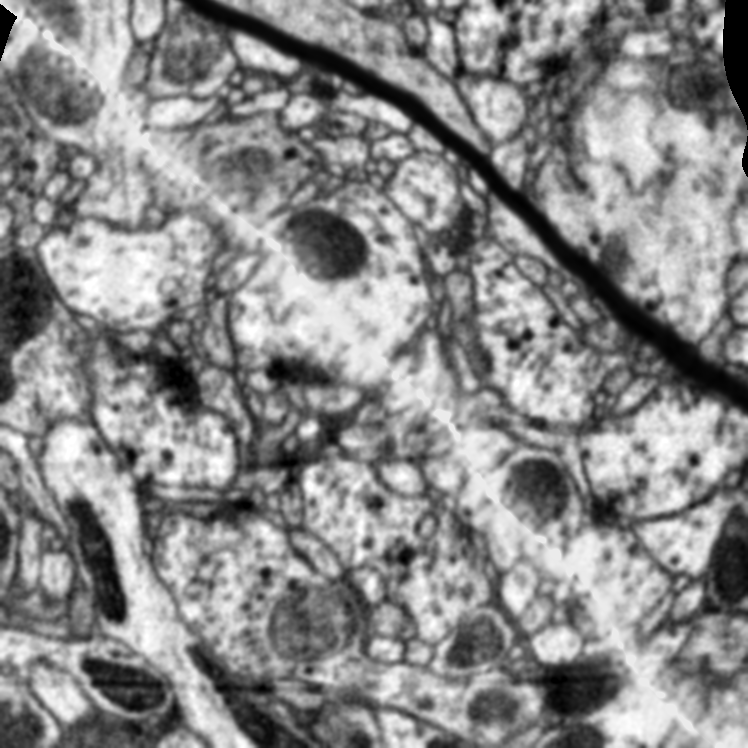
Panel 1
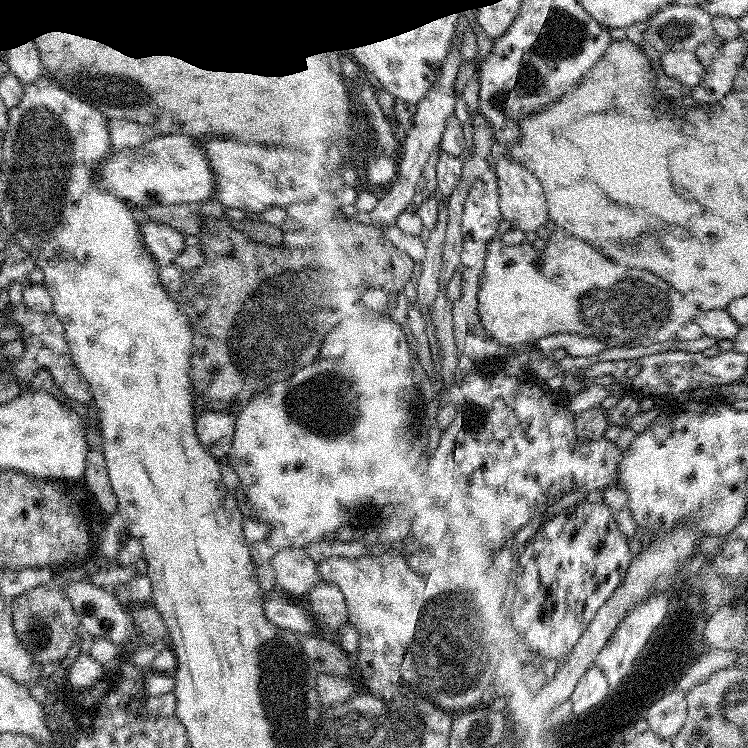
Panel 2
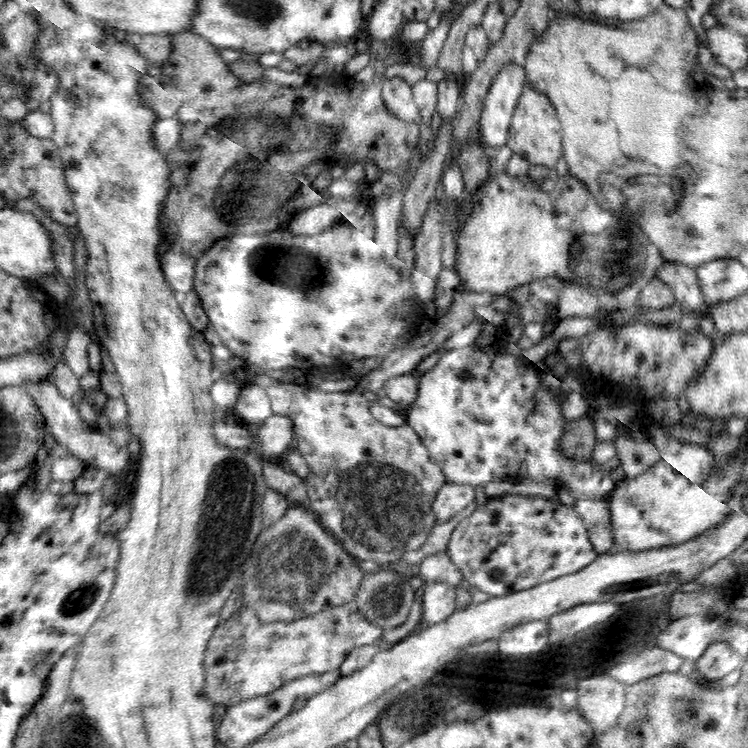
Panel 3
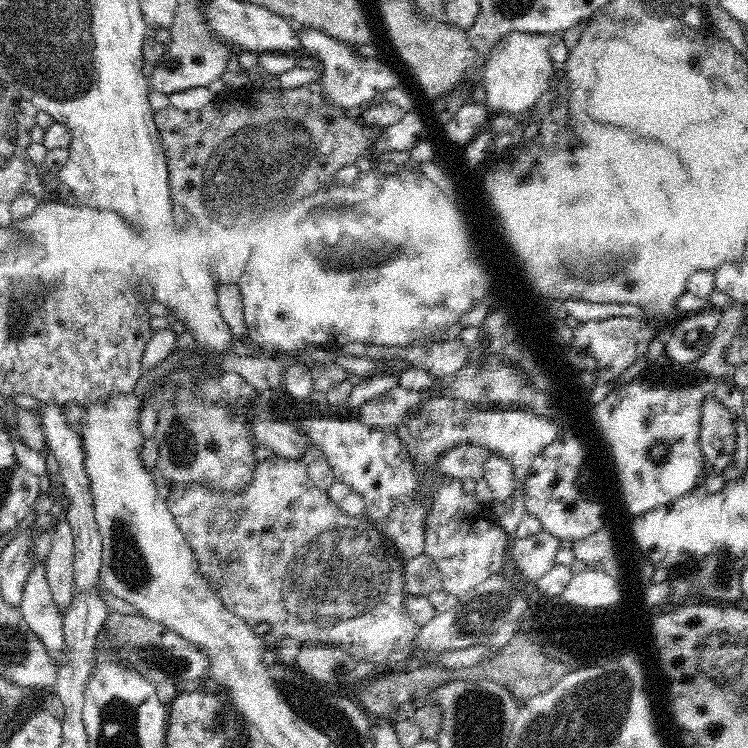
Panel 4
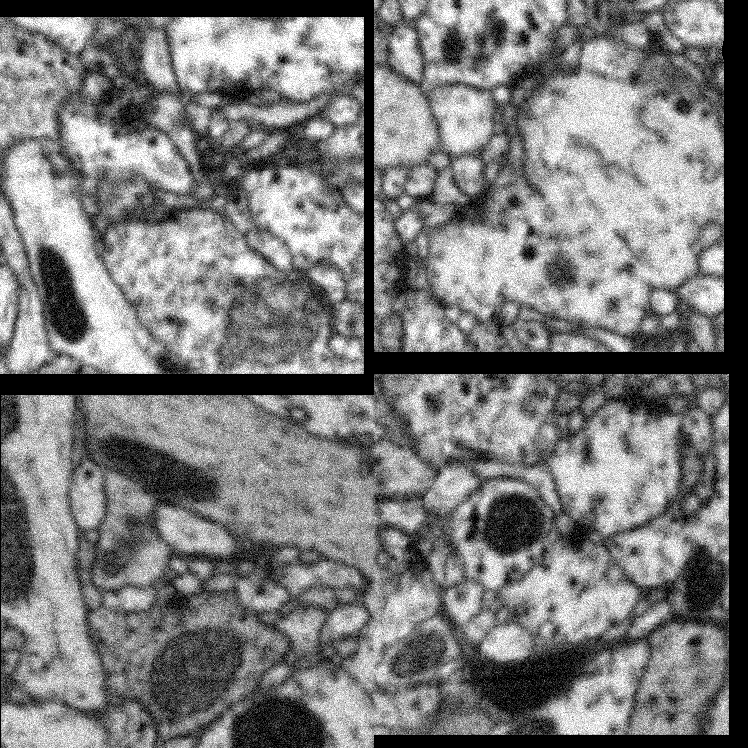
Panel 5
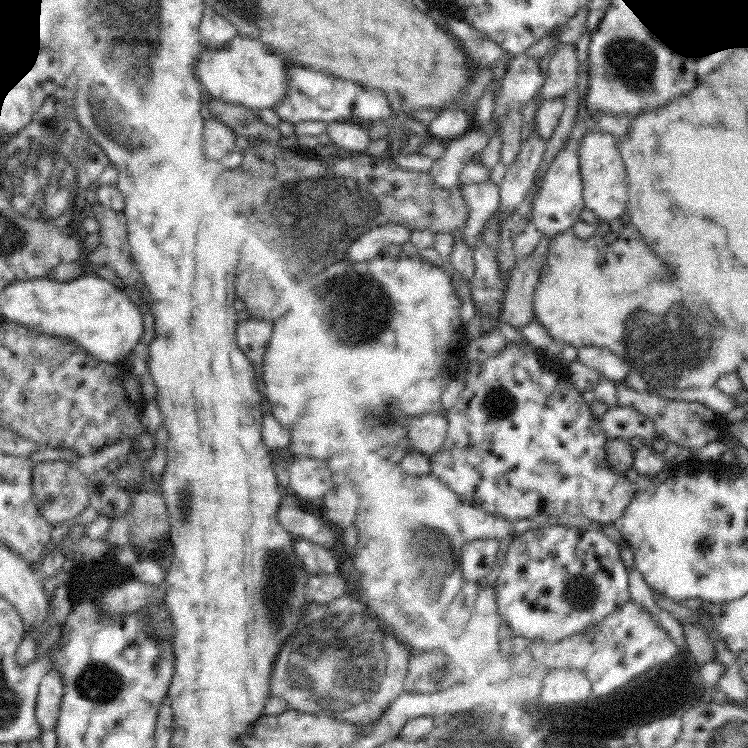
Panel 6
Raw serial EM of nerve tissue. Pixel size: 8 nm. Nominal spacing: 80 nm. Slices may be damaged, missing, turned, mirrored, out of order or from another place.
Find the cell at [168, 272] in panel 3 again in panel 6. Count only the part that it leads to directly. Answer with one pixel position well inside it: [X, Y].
[253, 336]

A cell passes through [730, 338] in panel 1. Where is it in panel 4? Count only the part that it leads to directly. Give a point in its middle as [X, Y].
[745, 283]

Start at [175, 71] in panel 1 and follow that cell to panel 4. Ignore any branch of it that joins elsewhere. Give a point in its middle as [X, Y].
[192, 59]

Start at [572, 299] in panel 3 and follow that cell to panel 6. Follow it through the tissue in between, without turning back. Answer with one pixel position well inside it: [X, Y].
[610, 365]

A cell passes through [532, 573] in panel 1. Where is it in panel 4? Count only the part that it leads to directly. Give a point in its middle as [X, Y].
[533, 555]

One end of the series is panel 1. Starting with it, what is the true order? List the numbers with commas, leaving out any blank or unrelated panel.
1, 5, 4, 6, 2, 3

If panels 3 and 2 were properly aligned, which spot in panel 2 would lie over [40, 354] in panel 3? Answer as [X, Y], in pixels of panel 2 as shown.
[67, 554]

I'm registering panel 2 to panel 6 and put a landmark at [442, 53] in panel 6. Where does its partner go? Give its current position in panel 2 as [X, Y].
[350, 97]

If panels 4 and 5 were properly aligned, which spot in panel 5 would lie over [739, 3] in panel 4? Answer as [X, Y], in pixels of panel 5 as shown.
[686, 25]

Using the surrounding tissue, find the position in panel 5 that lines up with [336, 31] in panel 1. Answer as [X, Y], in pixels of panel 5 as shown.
[310, 458]

